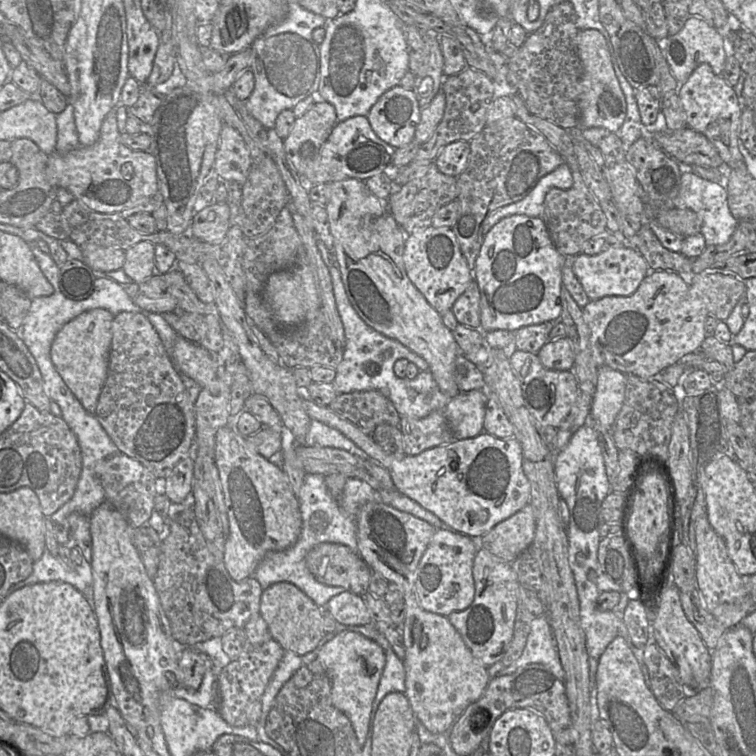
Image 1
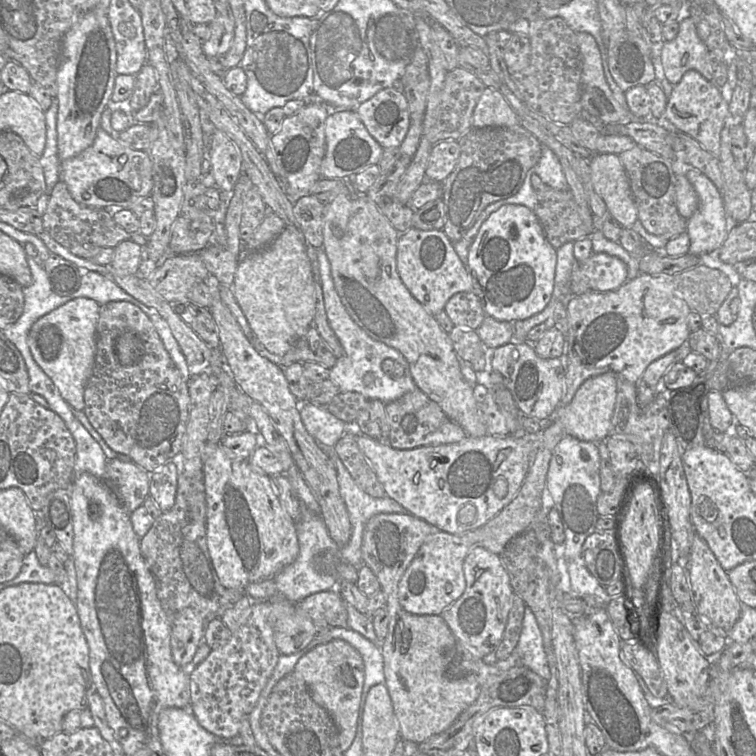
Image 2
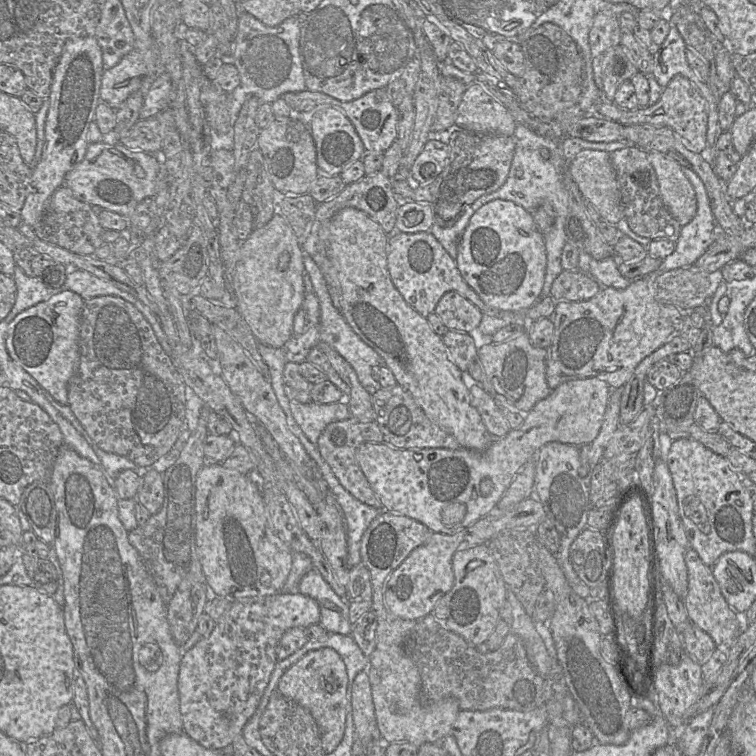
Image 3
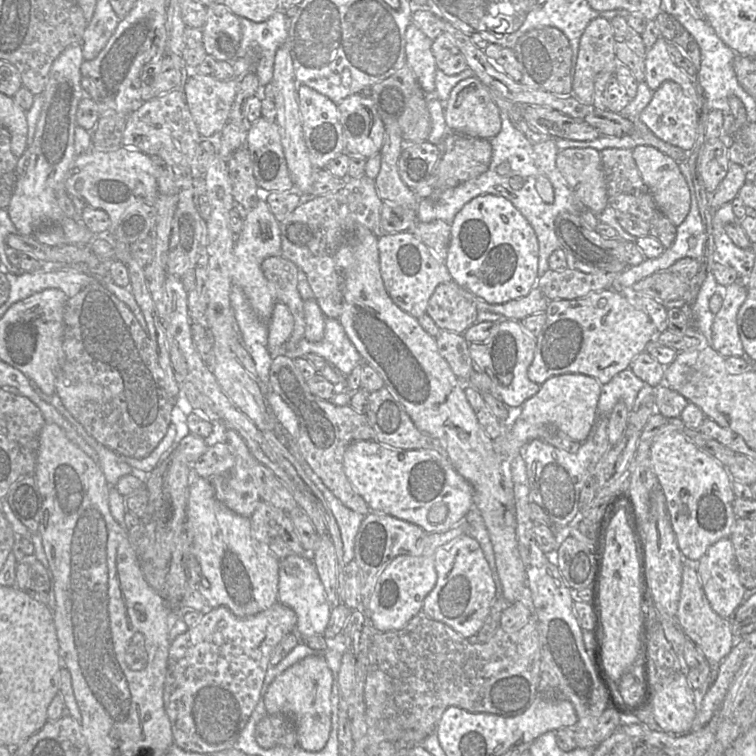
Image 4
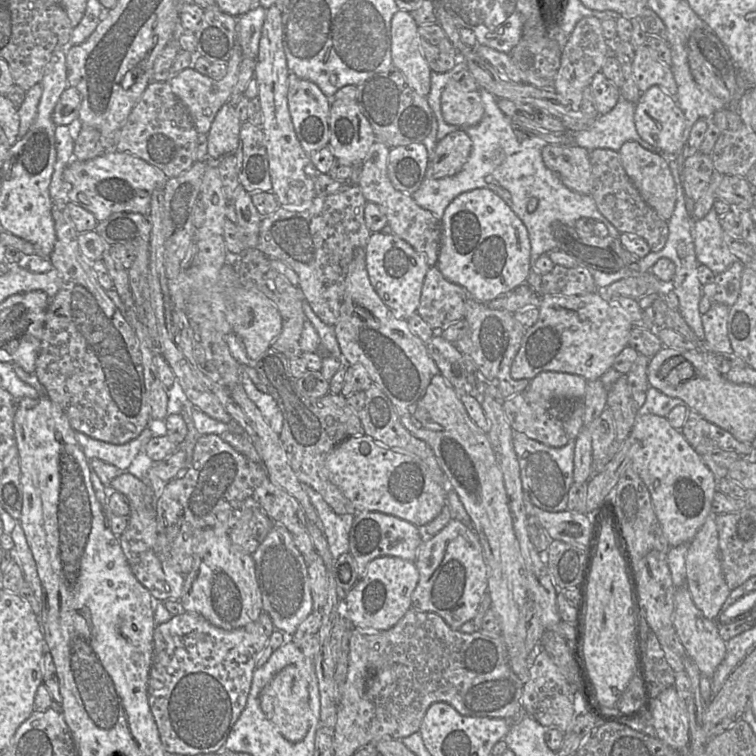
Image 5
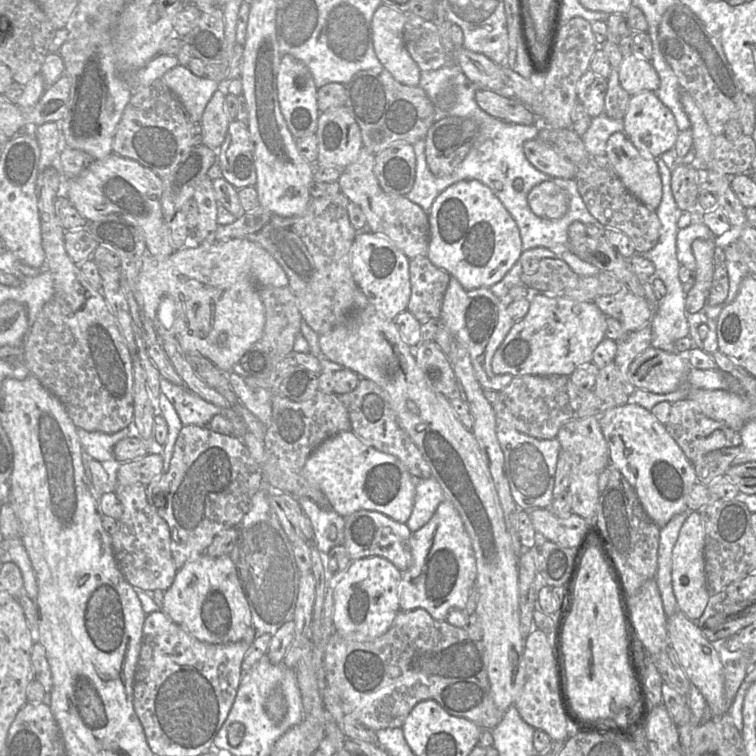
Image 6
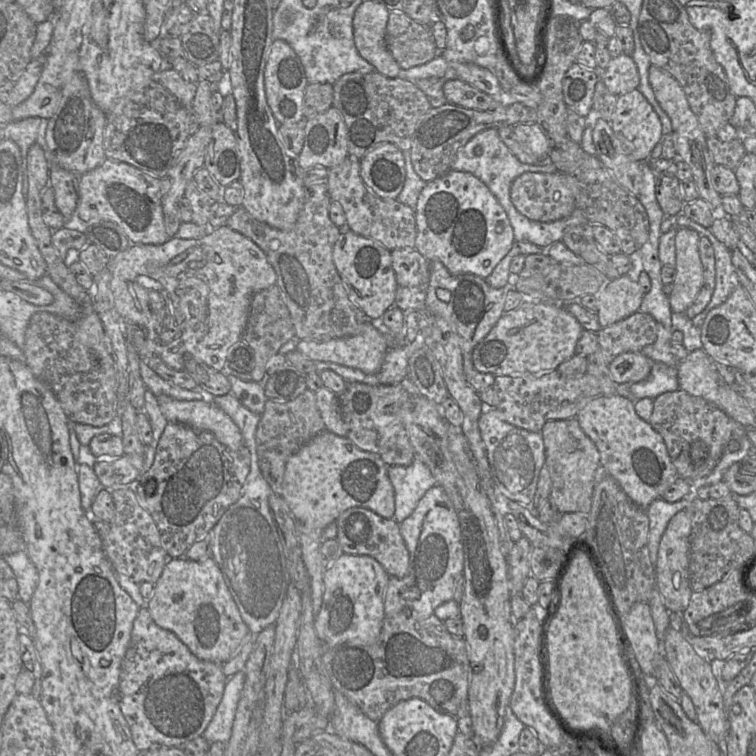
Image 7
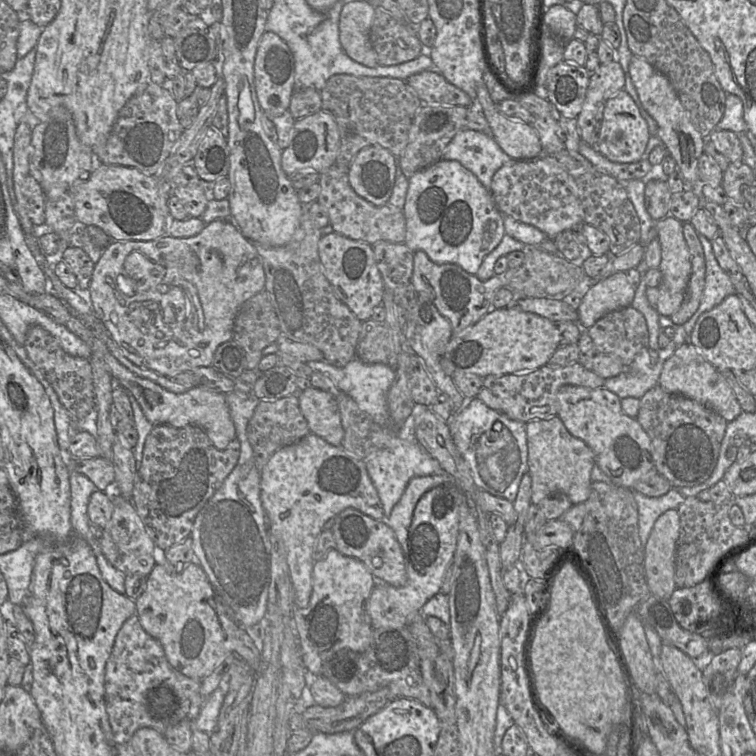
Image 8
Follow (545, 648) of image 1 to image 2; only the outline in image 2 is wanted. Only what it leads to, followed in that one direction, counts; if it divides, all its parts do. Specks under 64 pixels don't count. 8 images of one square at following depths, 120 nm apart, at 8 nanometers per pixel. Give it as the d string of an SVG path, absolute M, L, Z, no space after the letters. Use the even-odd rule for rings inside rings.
M526 606L518 645L514 651L520 665L530 668L545 680L551 679L543 634L534 613Z

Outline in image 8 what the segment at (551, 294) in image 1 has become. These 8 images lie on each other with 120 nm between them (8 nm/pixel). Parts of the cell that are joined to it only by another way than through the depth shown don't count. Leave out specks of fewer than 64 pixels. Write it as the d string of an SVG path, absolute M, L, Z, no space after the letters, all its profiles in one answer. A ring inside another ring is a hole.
M441 159L429 168L409 178L403 213L406 219L404 244L413 252L424 251L437 264L455 264L476 275L484 258L501 242L505 233L503 215L493 197L467 168L457 161Z

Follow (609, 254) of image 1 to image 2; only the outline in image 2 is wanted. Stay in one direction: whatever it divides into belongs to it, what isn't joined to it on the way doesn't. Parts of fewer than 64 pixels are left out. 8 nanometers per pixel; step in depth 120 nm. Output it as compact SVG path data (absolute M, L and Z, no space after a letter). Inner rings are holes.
M593 253L575 268L586 278L592 292L609 292L620 288L628 280L627 265L607 253Z

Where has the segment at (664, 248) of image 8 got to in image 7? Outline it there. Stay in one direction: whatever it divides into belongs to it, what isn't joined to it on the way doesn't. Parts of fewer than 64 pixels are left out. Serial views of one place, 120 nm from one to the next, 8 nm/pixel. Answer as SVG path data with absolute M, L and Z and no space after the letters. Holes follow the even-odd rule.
M678 228L675 236L675 277L668 295L673 313L685 313L695 300L702 282L703 266L699 255L699 240L703 236L687 228Z

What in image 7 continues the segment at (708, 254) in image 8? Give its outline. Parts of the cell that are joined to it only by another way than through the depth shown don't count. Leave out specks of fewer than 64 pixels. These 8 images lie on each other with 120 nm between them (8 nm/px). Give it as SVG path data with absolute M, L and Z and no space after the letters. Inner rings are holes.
M686 216L677 217L677 224L680 227L690 228L706 237L713 246L715 256L716 282L712 298L706 308L692 318L692 323L696 327L700 327L707 314L714 308L723 304L731 293L739 286L739 278L732 264L732 252L722 242L720 242L708 228L692 221Z

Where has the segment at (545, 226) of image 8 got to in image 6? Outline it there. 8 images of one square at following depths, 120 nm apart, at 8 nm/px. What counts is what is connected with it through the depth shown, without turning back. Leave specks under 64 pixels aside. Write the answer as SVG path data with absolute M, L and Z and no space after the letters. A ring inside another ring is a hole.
M552 181L542 182L527 194L527 202L532 212L547 219L559 219L569 208L567 193Z

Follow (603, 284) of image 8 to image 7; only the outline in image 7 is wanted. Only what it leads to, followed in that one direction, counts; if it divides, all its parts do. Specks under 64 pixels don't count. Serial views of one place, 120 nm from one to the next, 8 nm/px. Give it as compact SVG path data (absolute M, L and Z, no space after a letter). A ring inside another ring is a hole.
M627 275L608 280L596 294L599 324L602 328L638 312L644 292Z

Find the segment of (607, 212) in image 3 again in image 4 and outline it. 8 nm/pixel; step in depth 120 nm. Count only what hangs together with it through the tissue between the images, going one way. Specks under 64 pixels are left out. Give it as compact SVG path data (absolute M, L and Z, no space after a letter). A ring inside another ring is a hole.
M593 148L559 150L556 166L578 200L595 214L608 206L600 151Z

